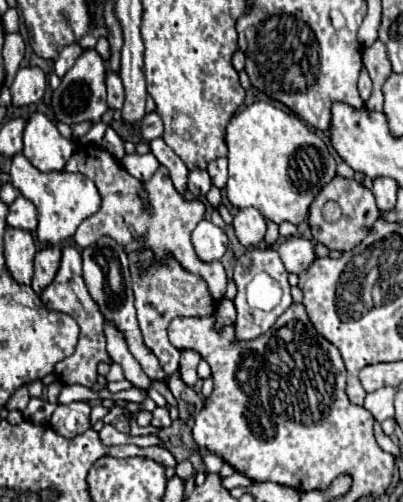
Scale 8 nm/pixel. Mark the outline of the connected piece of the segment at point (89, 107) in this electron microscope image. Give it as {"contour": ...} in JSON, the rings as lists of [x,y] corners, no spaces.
{"contour":[[[87,49],[75,65],[63,75],[61,85],[51,93],[51,109],[55,113],[55,119],[61,123],[83,123],[101,121],[101,115],[107,111],[105,101],[105,61],[99,57],[95,49]]]}

